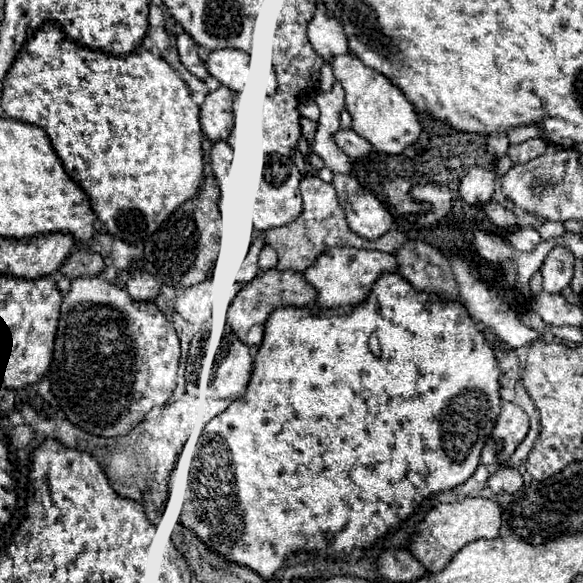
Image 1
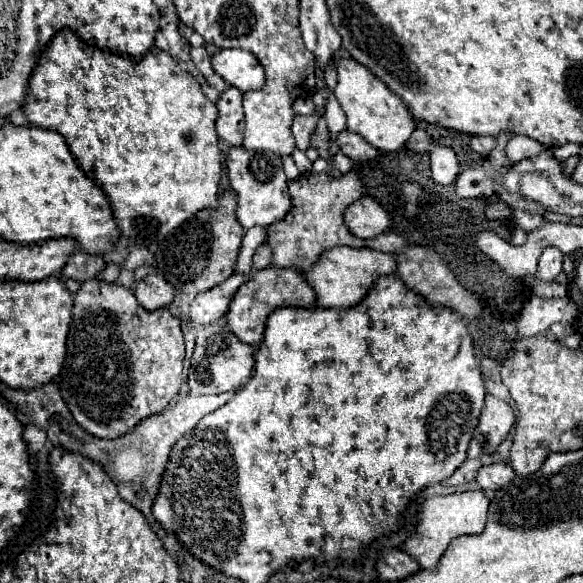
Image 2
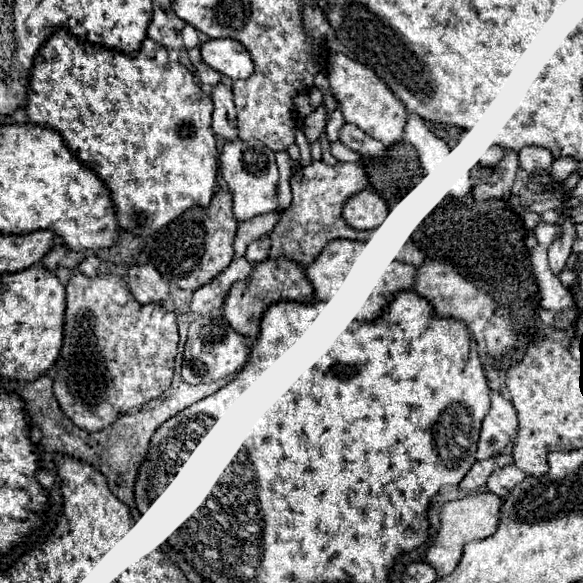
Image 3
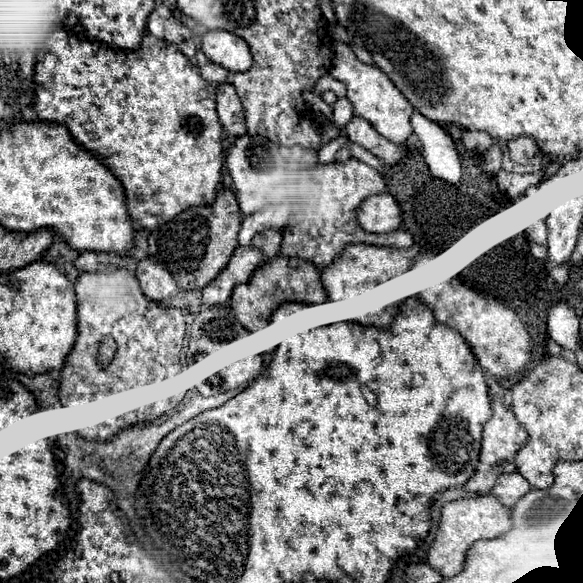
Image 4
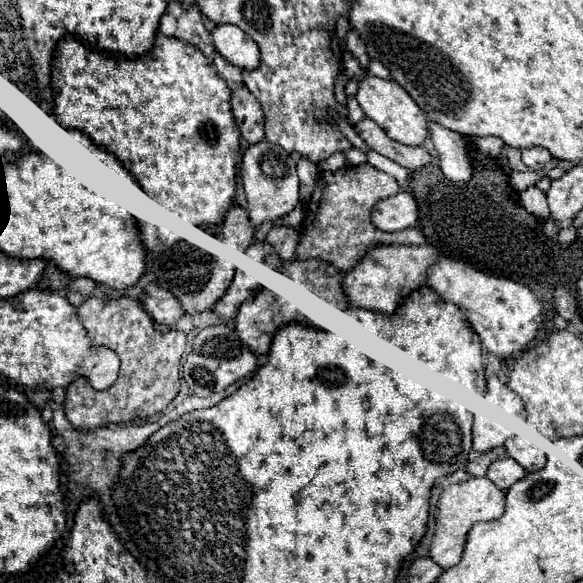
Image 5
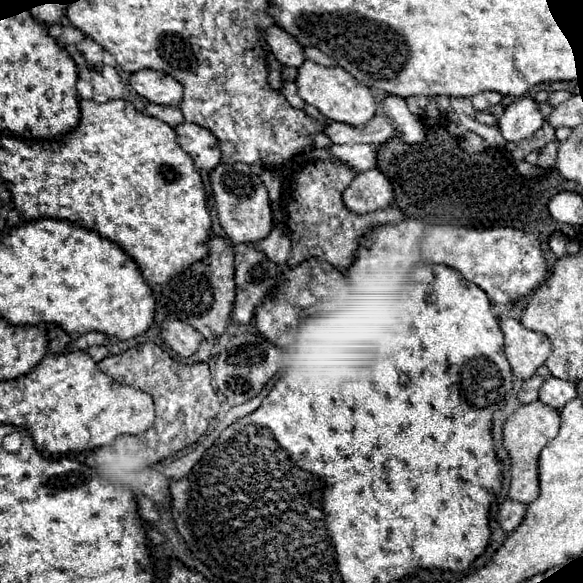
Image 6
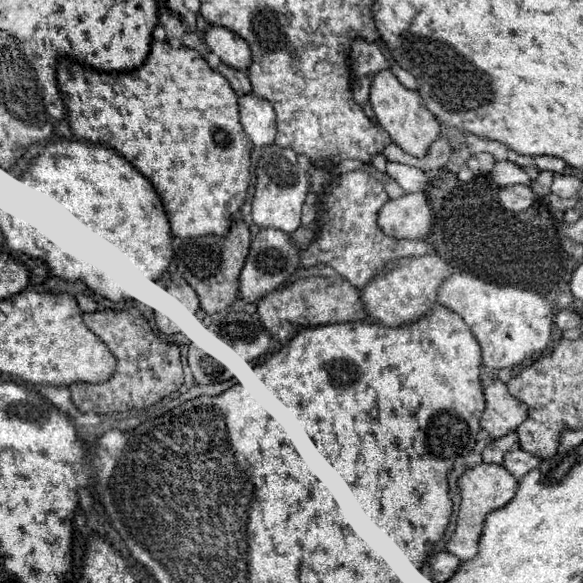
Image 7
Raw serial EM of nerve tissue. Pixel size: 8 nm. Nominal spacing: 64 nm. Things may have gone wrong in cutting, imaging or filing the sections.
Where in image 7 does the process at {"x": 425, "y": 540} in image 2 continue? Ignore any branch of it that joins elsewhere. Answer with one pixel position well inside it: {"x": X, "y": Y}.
{"x": 488, "y": 487}

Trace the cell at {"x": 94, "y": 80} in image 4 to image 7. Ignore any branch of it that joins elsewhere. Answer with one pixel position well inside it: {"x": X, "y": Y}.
{"x": 177, "y": 122}

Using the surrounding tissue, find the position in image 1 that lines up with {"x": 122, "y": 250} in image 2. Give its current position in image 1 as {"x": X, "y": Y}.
{"x": 113, "y": 248}

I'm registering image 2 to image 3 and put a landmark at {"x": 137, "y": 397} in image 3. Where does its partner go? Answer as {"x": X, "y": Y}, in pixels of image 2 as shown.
{"x": 146, "y": 405}

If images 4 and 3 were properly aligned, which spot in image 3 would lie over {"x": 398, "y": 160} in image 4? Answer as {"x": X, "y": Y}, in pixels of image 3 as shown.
{"x": 393, "y": 161}

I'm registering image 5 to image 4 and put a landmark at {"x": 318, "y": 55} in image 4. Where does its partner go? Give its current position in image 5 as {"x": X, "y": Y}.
{"x": 327, "y": 62}

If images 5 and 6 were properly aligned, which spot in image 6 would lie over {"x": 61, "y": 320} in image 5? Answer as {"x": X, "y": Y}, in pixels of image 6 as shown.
{"x": 84, "y": 378}

